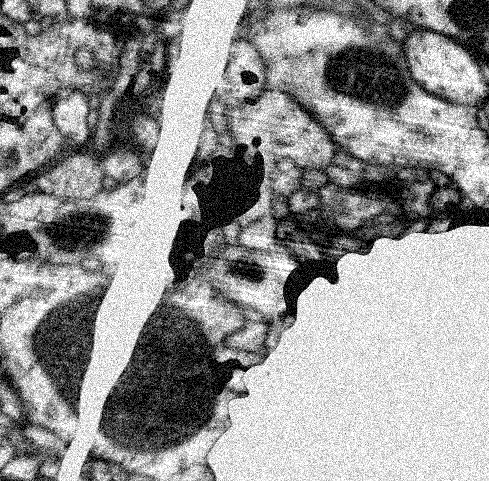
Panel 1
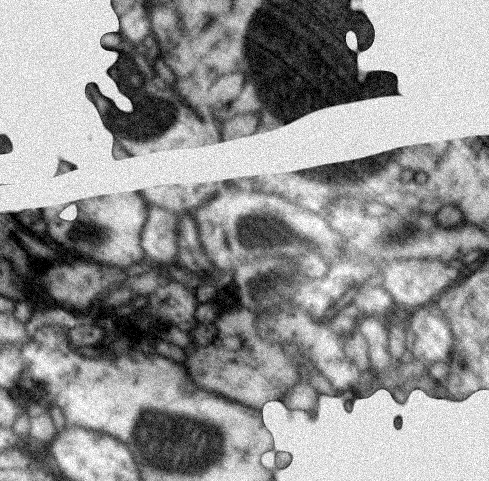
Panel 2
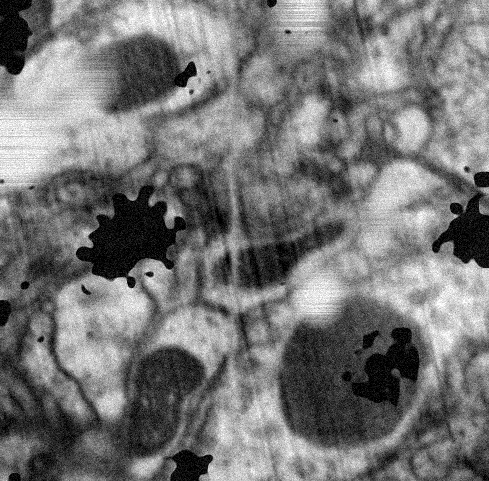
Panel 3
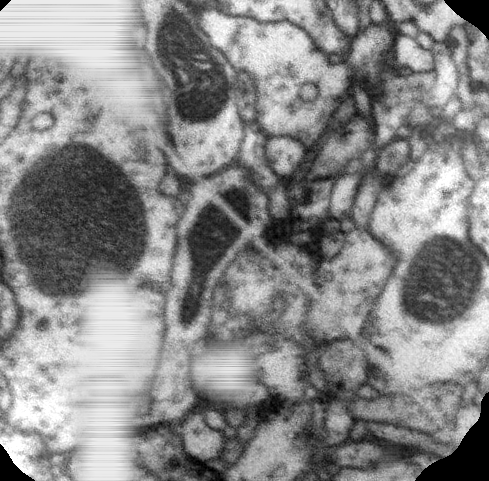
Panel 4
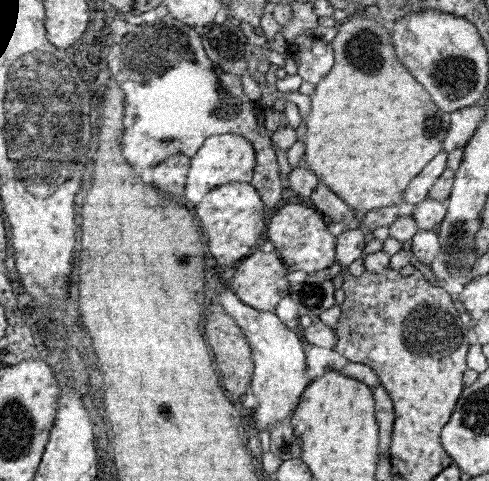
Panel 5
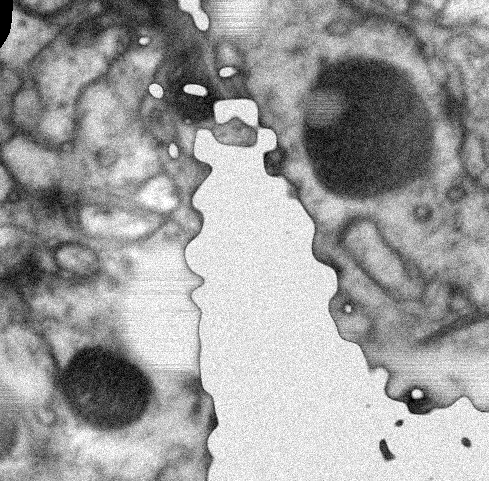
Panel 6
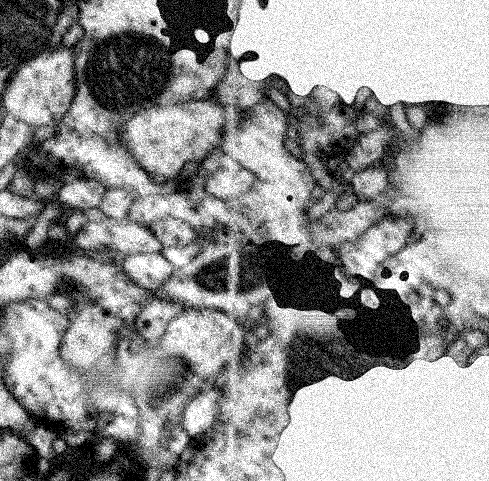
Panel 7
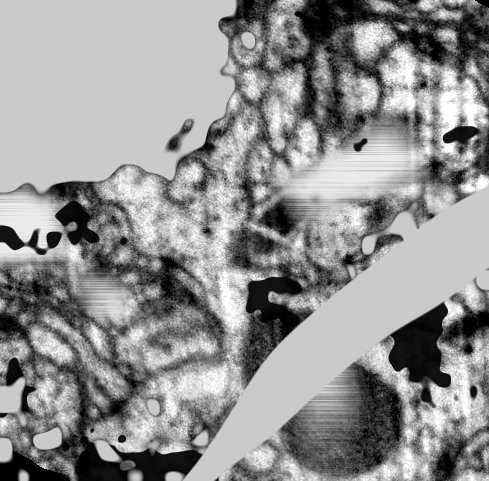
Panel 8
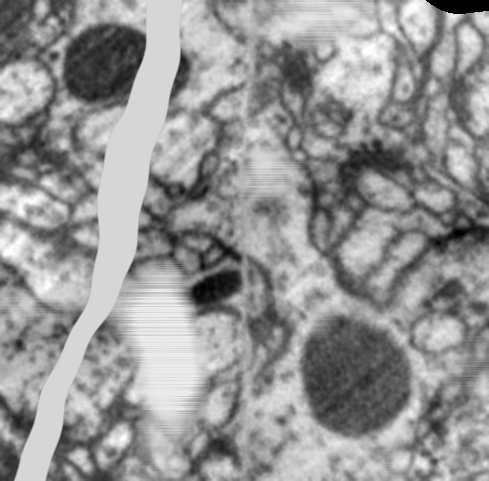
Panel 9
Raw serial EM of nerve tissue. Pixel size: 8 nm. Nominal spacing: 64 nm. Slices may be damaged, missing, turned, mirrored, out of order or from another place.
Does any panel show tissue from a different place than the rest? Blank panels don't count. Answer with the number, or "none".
5

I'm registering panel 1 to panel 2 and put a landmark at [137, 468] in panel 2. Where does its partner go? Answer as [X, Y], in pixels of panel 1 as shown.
[409, 58]

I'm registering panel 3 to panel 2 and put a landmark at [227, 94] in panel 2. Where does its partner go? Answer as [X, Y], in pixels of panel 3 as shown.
[255, 371]

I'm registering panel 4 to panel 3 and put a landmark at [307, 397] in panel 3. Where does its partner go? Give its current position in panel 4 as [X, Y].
[88, 174]

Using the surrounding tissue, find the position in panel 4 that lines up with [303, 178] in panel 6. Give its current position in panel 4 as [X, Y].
[159, 223]

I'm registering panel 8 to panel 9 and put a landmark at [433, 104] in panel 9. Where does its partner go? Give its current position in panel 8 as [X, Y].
[19, 305]

